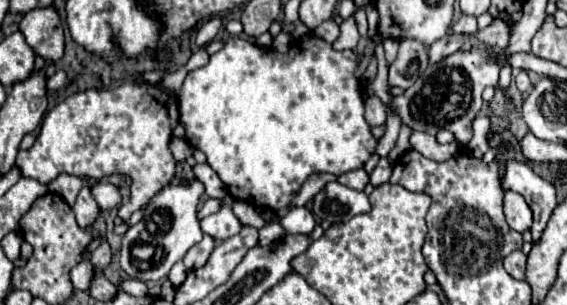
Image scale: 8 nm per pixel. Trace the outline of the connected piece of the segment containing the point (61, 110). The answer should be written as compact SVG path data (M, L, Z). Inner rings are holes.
M126 82L114 90L86 90L66 98L44 116L40 136L30 150L18 152L16 166L22 176L36 178L42 184L50 184L62 172L94 180L112 174L130 176L132 196L120 208L120 218L126 222L132 212L144 208L172 180L176 160L170 152L170 138L178 120L176 96L156 84Z

